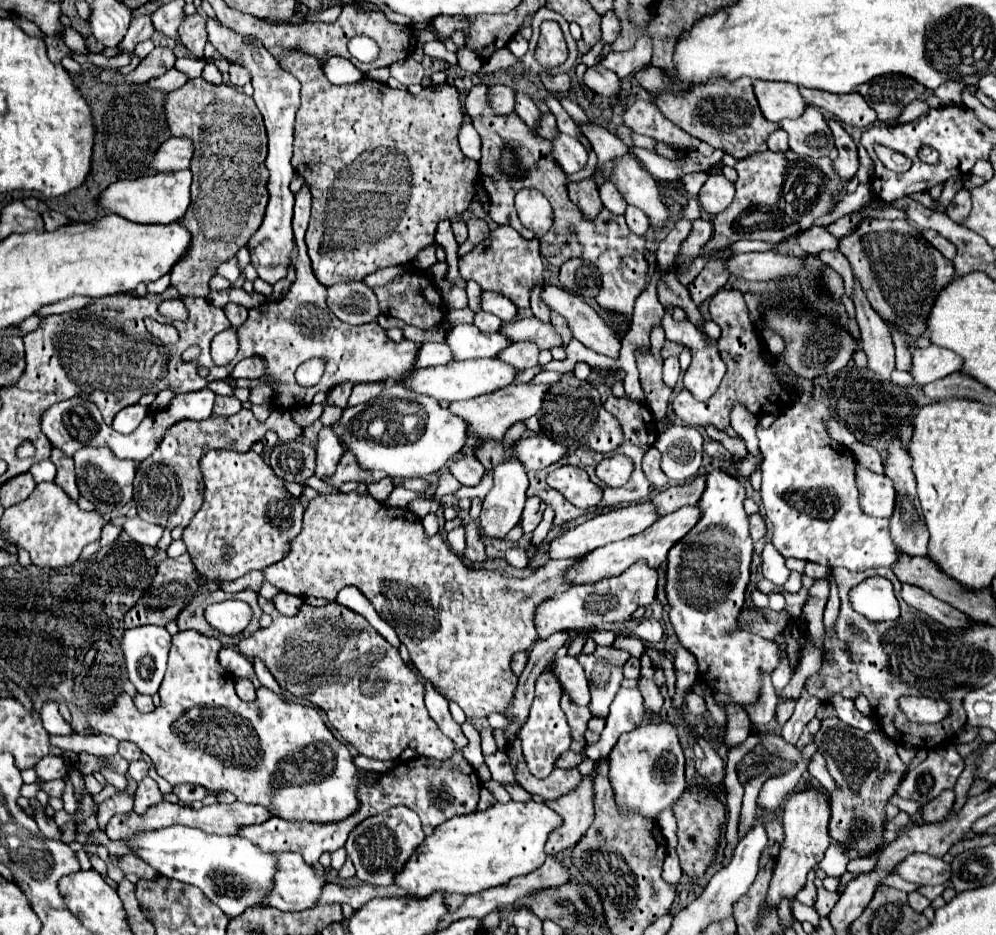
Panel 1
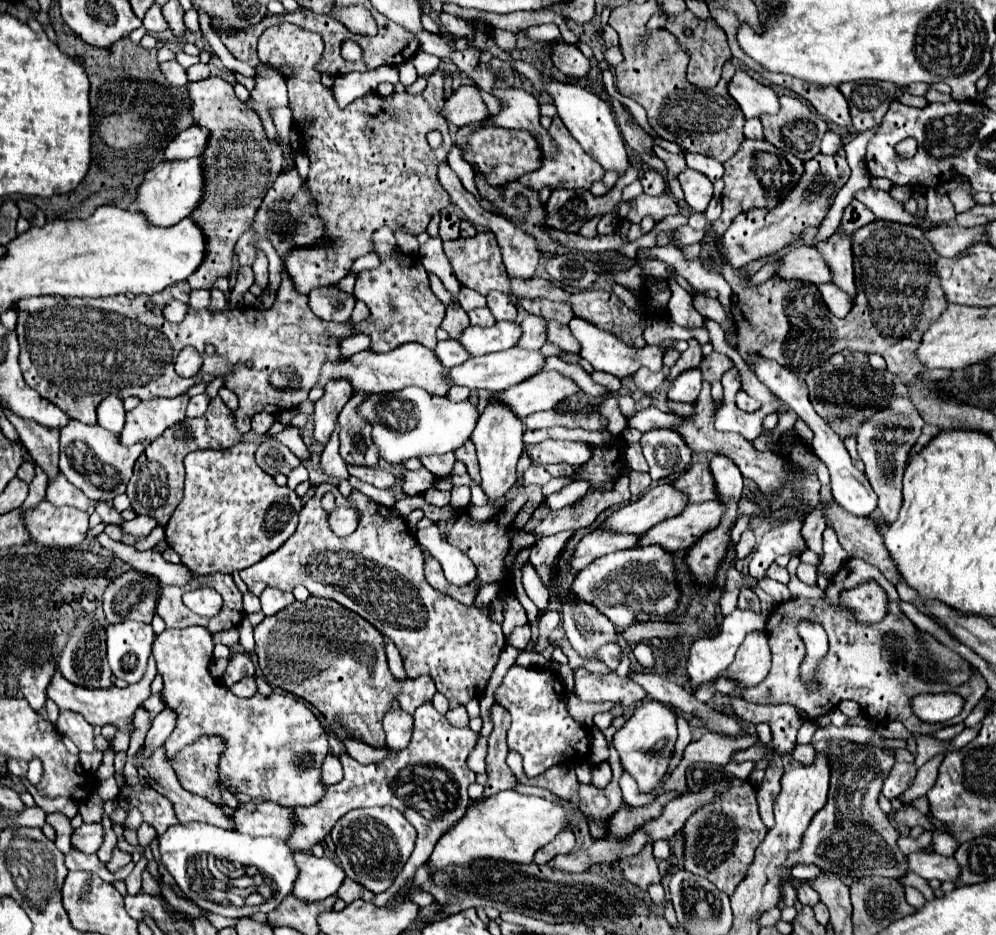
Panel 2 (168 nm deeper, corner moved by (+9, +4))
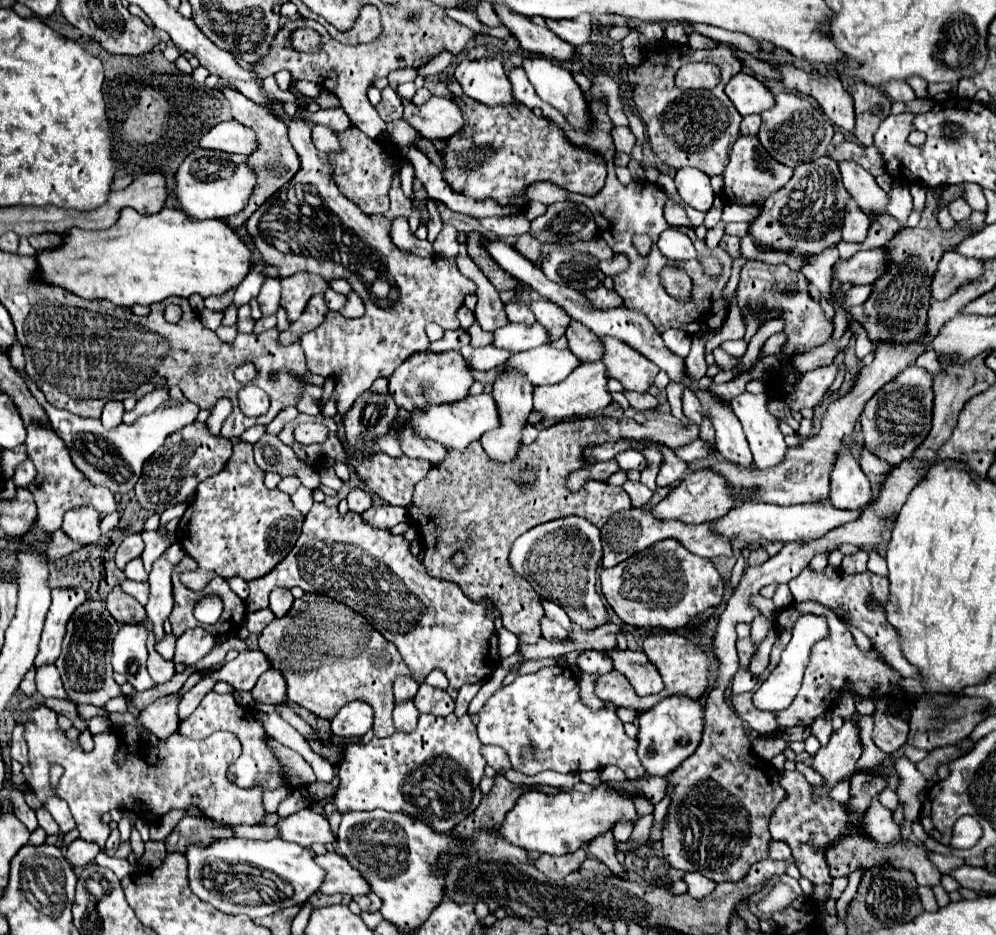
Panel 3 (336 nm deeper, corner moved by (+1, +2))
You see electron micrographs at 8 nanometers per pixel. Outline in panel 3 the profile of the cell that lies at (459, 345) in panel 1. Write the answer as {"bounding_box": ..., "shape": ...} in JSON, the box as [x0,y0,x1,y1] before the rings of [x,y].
{"bounding_box":[494,324,550,352],"shape":[[[508,324],[494,332],[494,346],[504,346],[506,350],[522,352],[532,350],[536,346],[542,346],[550,340],[546,328],[542,324]]]}

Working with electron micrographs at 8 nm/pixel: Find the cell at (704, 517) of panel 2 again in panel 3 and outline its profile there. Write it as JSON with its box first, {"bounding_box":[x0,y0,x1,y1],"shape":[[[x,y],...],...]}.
{"bounding_box":[714,502,862,544],"shape":[[[748,502],[744,506],[738,506],[736,510],[730,510],[724,518],[714,522],[716,534],[722,536],[736,536],[740,540],[748,540],[752,544],[756,542],[808,542],[814,538],[824,536],[826,532],[844,526],[846,522],[856,520],[862,514],[862,510],[836,510],[828,502],[824,504],[808,504],[808,506],[774,506],[766,502]]]}

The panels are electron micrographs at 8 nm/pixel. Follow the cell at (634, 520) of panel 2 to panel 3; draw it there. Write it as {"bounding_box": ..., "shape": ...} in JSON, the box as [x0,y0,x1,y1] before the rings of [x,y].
{"bounding_box":[652,468,758,524],"shape":[[[704,468],[688,474],[676,488],[672,488],[672,492],[658,506],[652,508],[652,514],[656,514],[656,518],[680,518],[680,522],[702,524],[702,522],[718,520],[726,516],[732,508],[738,508],[746,502],[758,502],[758,500],[740,496],[738,492],[734,492],[734,488],[728,484],[724,476],[720,476],[712,468]]]}

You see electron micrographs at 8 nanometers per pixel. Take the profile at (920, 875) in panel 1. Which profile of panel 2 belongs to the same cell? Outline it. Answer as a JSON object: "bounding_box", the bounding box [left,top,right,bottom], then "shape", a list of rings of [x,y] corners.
{"bounding_box":[906,852,958,882],"shape":[[[914,852],[906,856],[906,864],[908,864],[908,872],[914,872],[926,880],[938,878],[940,882],[944,880],[956,880],[958,876],[958,868],[956,868],[956,860],[954,858],[946,858],[940,854],[924,854],[924,852]]]}

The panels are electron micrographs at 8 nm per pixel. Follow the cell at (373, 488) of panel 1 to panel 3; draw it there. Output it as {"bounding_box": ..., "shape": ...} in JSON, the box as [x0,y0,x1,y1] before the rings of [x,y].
{"bounding_box":[348,488,372,514],"shape":[[[360,488],[350,490],[350,494],[348,494],[348,506],[350,506],[352,512],[362,514],[362,512],[366,512],[372,506],[372,496],[366,490],[360,490]]]}

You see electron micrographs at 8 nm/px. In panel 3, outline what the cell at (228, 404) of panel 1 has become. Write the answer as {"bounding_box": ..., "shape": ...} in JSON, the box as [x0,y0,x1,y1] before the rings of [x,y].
{"bounding_box":[24,374,200,494],"shape":[[[24,374],[24,378],[26,378],[26,384],[28,384],[32,396],[46,410],[48,420],[52,424],[52,430],[66,442],[66,446],[70,450],[70,456],[72,456],[72,462],[76,464],[76,468],[82,474],[86,474],[86,478],[90,478],[90,482],[108,486],[114,494],[116,492],[120,492],[120,494],[132,492],[136,480],[142,474],[142,464],[154,454],[154,450],[158,450],[164,444],[164,440],[170,434],[174,434],[180,428],[192,424],[196,420],[198,412],[200,412],[200,408],[196,408],[188,400],[168,398],[152,414],[144,414],[144,416],[136,418],[134,424],[130,424],[130,426],[120,424],[120,426],[116,426],[112,430],[106,430],[100,420],[80,418],[76,414],[70,414],[68,410],[54,408],[52,404],[46,402],[44,394],[38,390],[36,384],[32,384],[32,380],[26,374]]]}

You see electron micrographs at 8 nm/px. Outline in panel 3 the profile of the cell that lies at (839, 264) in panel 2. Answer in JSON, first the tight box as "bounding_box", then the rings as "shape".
{"bounding_box":[842,198,870,242],"shape":[[[850,198],[844,206],[844,226],[842,236],[846,242],[864,242],[870,228],[868,214]]]}

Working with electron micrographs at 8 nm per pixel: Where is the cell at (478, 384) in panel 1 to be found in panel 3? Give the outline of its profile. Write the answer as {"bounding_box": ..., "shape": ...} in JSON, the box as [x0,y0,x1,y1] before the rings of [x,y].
{"bounding_box":[506,344,580,386],"shape":[[[550,344],[532,348],[524,354],[512,354],[506,366],[520,368],[534,386],[558,384],[580,366],[580,360],[570,350],[556,350]]]}

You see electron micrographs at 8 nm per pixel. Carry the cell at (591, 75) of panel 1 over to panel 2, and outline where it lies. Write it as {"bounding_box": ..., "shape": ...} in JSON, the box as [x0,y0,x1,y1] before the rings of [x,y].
{"bounding_box":[552,44,592,78],"shape":[[[554,44],[552,60],[560,68],[560,72],[574,78],[586,78],[592,70],[588,58],[584,58],[584,54],[572,44]]]}

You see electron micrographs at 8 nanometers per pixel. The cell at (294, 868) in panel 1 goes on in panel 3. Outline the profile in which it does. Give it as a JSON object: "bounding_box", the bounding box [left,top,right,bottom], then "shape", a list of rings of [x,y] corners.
{"bounding_box":[316,852,372,896],"shape":[[[326,852],[324,856],[316,856],[316,862],[320,862],[320,866],[324,866],[324,870],[328,872],[328,878],[324,880],[320,892],[350,896],[366,896],[372,892],[370,884],[364,880],[360,870],[350,866],[344,856],[336,852]]]}

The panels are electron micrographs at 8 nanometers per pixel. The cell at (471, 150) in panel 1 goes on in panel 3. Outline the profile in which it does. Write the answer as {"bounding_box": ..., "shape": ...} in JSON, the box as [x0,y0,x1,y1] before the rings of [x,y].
{"bounding_box":[454,58,512,106],"shape":[[[496,58],[464,60],[456,66],[454,78],[460,82],[462,92],[482,104],[498,106],[500,102],[512,102],[510,80]]]}

